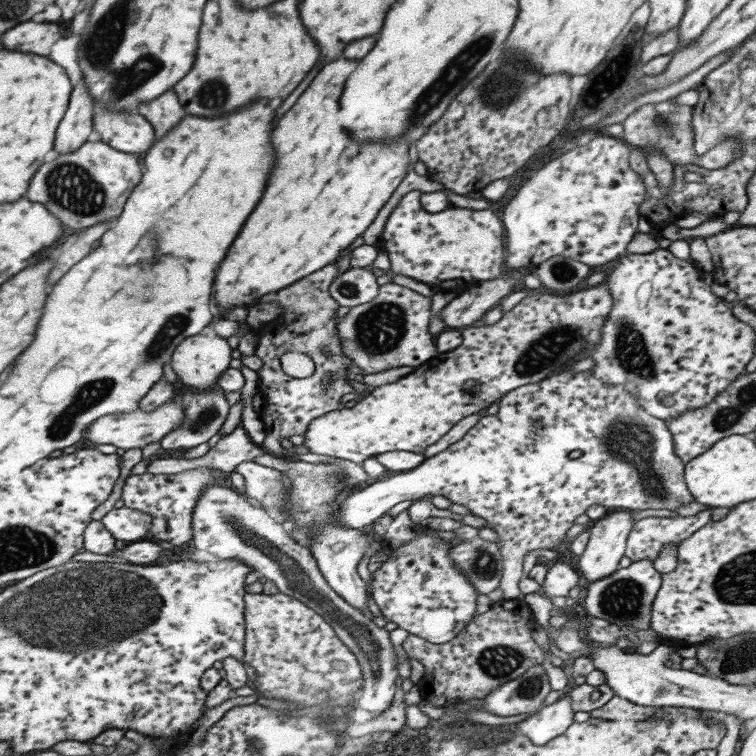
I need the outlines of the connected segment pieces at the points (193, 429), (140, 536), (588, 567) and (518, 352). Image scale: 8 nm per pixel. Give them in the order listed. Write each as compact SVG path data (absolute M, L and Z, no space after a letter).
M184 389L179 405L183 409L183 420L159 441L164 450L186 450L207 442L218 432L228 413L228 402L219 389L207 392Z
M112 508L100 522L115 540L124 543L137 542L148 538L151 516L132 508Z
M621 509L617 512L607 512L605 518L597 520L592 528L588 528L589 538L583 552L577 558L577 570L587 582L601 580L605 576L611 576L619 568L619 560L624 555L627 533L631 531L633 512Z
M607 280L599 285L569 294L527 295L493 325L465 327L462 341L450 351L435 356L413 368L411 373L395 383L373 388L356 400L351 408L340 407L317 416L305 428L303 445L308 452L361 461L383 452L407 451L421 453L427 445L437 443L457 421L477 411L485 410L507 392L527 384L535 384L561 371L569 370L577 354L585 354L601 340L601 325L611 309L611 296L606 290Z

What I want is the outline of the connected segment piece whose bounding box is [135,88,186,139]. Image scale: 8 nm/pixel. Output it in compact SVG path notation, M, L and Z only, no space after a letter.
M171 88L157 98L139 104L136 110L153 127L154 138L165 136L186 115Z

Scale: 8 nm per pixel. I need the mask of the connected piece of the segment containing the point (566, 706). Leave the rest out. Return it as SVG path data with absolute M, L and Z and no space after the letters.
M565 694L555 702L541 707L525 720L516 724L522 736L532 744L543 746L560 736L573 723L573 710Z

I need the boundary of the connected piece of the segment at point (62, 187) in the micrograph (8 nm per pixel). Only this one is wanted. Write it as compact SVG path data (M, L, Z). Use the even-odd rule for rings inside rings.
M85 141L75 152L39 166L35 176L29 180L25 198L41 202L61 220L61 225L81 230L107 220L113 222L121 214L129 193L140 181L142 173L136 155L119 152L101 141Z

